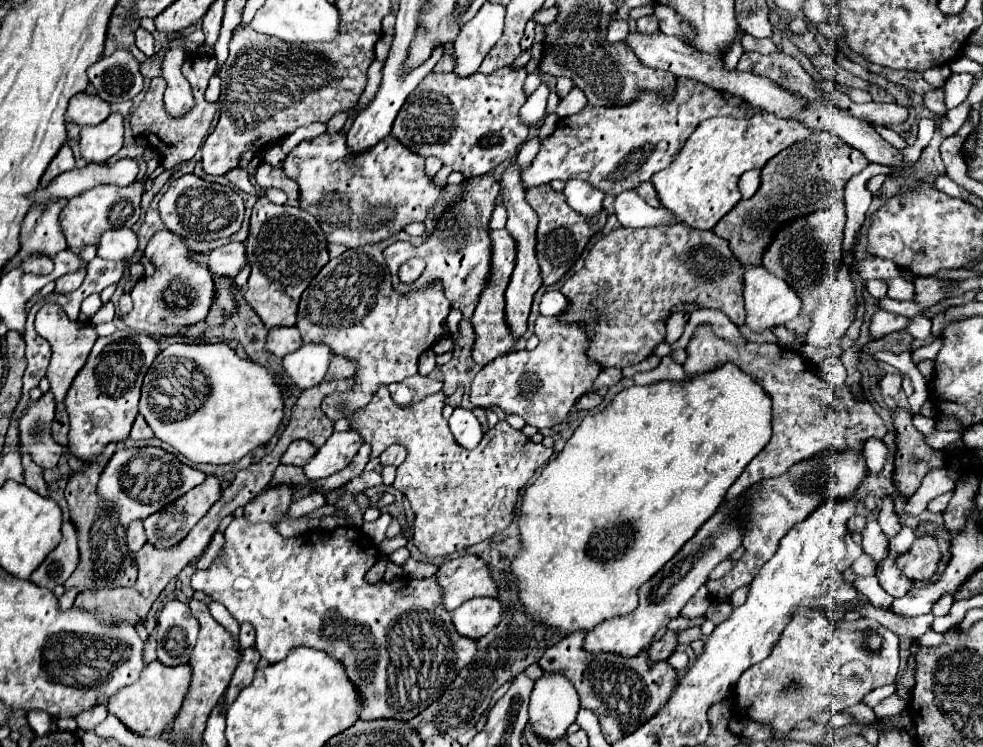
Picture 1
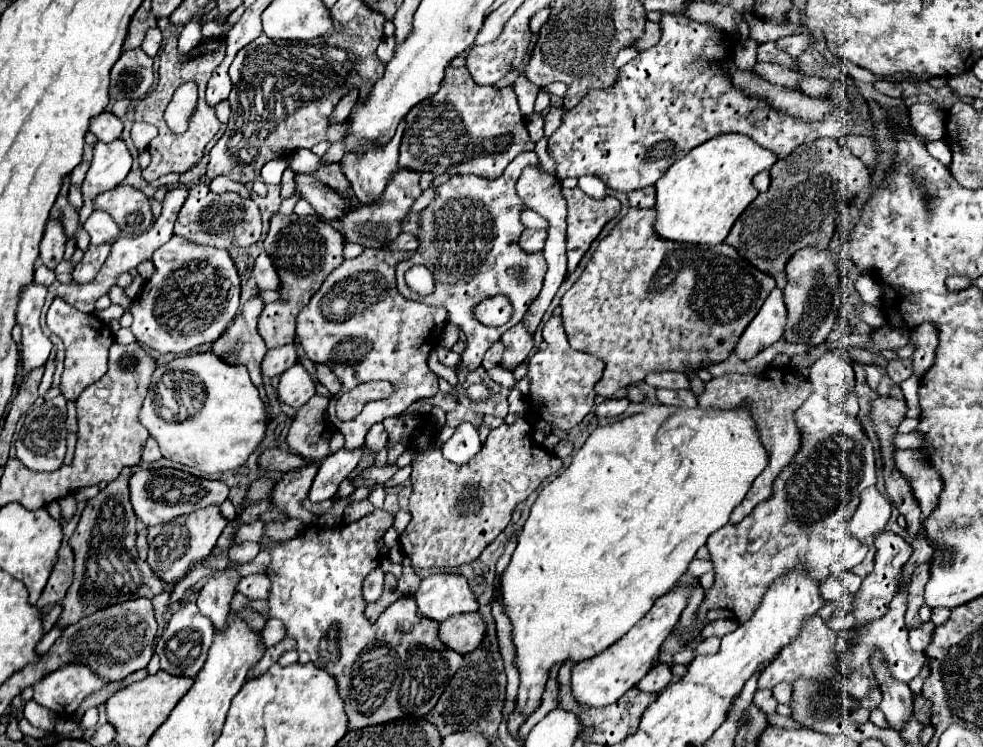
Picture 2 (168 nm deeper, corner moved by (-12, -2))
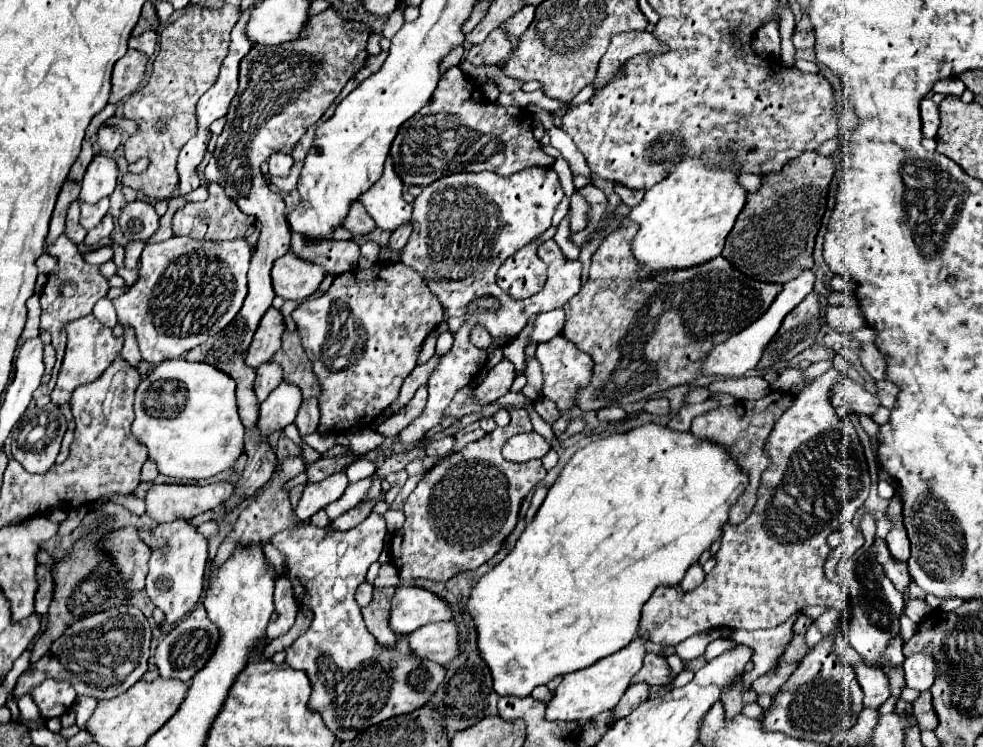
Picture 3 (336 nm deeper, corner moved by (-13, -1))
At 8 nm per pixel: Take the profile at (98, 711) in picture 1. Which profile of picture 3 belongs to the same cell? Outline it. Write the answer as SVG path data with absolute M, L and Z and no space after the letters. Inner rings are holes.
M78 697L72 705L72 711L76 713L76 725L82 729L84 723L90 719L90 715L94 713L96 709L96 699L94 697Z

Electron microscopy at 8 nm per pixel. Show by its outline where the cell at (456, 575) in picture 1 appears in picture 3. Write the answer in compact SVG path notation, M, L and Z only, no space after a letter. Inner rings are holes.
M398 587L390 607L390 629L396 635L408 635L432 621L452 619L452 609L446 601L420 587Z

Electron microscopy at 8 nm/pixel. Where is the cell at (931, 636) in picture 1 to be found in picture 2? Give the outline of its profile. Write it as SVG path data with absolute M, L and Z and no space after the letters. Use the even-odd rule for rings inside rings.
M926 656L926 660L921 672L916 676L916 678L914 678L913 680L911 680L911 682L908 683L908 686L914 695L919 694L921 692L924 680L930 675L929 664L930 659L928 656Z

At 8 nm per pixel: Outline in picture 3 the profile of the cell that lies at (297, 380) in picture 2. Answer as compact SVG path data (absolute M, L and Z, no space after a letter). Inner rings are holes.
M282 383L272 395L260 405L260 415L256 421L256 437L270 437L274 431L282 431L286 425L294 423L300 409L302 395L296 385Z

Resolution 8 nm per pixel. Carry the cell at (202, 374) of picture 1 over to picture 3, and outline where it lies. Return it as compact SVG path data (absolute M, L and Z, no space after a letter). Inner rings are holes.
M172 359L160 363L146 379L140 381L134 399L136 419L132 423L134 437L146 447L148 459L156 463L158 471L174 479L208 479L224 469L230 469L244 451L244 425L236 407L236 383L222 371L208 363L188 363Z

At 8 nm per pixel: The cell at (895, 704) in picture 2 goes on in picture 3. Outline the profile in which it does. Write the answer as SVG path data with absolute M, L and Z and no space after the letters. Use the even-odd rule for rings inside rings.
M872 547L858 551L854 557L840 561L836 567L836 581L848 591L846 597L846 619L844 619L844 635L850 639L850 645L864 659L866 665L876 667L878 657L886 649L892 631L898 631L898 619L904 609L904 595L894 589L890 579L884 575L882 565L876 561L876 553Z

